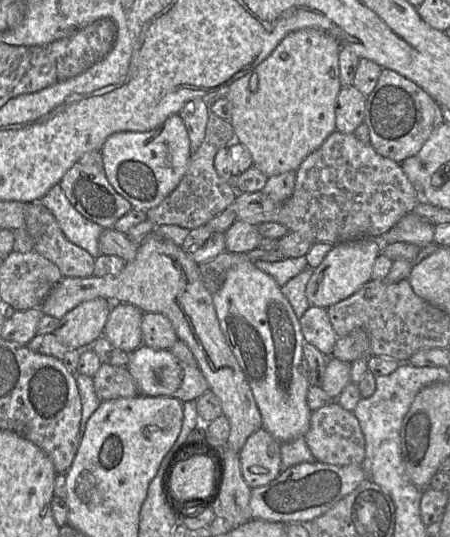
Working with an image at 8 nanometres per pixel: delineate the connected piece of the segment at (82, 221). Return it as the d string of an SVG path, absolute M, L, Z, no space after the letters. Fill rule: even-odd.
M59 184L51 187L39 202L55 217L67 240L86 250L94 259L102 255L99 248L99 236L104 228L82 216L68 201Z

